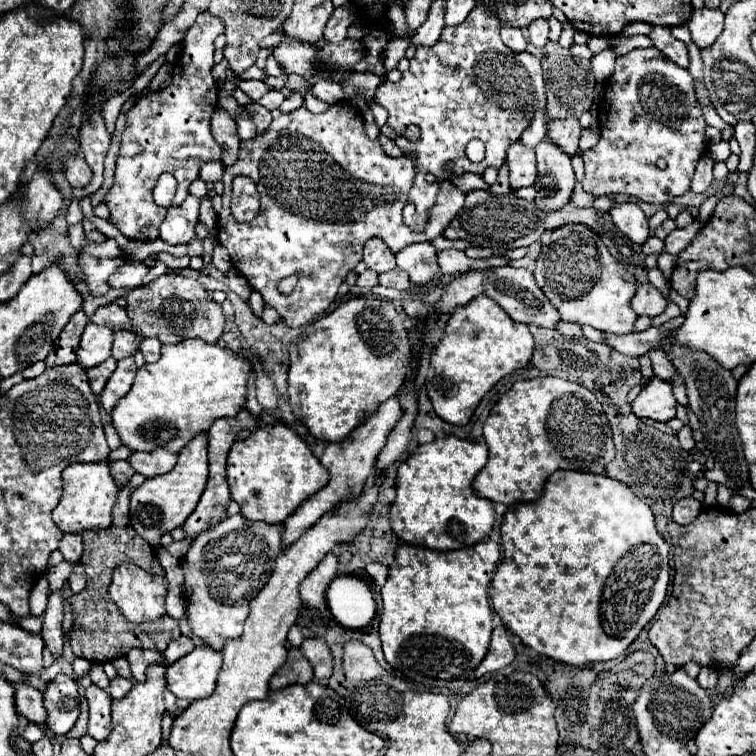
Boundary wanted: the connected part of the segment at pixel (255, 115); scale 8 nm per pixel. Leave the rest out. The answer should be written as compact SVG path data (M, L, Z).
M220 87L218 105L232 115L232 119L236 121L236 127L238 127L238 135L242 139L252 139L256 135L262 135L272 121L272 115L266 107L262 107L256 101L252 101L250 105L240 105L234 99L234 95L226 93L224 87Z

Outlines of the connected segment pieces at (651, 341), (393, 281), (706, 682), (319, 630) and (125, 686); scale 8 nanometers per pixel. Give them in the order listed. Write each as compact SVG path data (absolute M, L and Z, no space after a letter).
M682 315L664 323L662 327L648 327L642 333L628 333L628 335L604 333L604 341L606 341L606 345L610 345L612 349L620 351L626 357L640 357L640 355L646 355L648 349L652 349L652 347L662 349L660 331L664 331L668 335L672 329L676 329L676 325L680 325L680 321L682 321Z
M392 269L392 271L386 271L386 273L380 273L378 275L378 285L384 285L384 287L394 287L394 289L408 289L412 283L408 281L408 275L402 271L402 269Z
M703 666L696 678L701 687L715 694L718 672L713 667Z
M328 553L320 565L302 581L300 595L302 595L302 609L298 613L298 625L304 637L324 637L330 625L330 609L326 603L328 585L334 581L338 573L338 557Z
M116 677L114 681L110 681L110 697L112 699L120 699L120 697L124 697L130 689L132 689L132 681L128 681L128 679L122 679L122 677Z

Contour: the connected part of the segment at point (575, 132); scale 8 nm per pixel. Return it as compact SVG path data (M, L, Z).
M564 119L564 121L548 121L548 139L560 147L570 157L578 151L578 139L580 139L580 123L578 119Z

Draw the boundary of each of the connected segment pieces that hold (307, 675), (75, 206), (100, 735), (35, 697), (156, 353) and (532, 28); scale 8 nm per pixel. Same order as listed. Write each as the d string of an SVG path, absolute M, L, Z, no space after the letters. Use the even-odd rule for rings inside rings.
M290 643L286 645L286 649L288 649L288 661L270 679L270 689L284 689L288 685L310 683L314 679L314 669L308 663L308 659L304 659L300 649Z
M72 199L72 203L68 205L68 211L66 211L66 219L68 223L80 223L84 219L82 215L82 209L80 209L80 199Z
M96 685L86 687L86 699L90 707L90 721L88 721L88 733L96 739L102 741L108 737L112 731L112 721L110 721L110 703L112 699L108 693Z
M16 685L16 707L18 713L24 715L28 721L46 725L46 709L44 709L44 699L42 693L30 685Z
M148 337L148 339L144 339L140 343L140 349L144 353L146 363L152 363L152 361L158 361L160 359L160 347L162 347L162 343L156 341L156 337Z
M546 19L532 21L532 25L528 25L528 39L534 47L544 47L548 43L548 23L546 23Z

